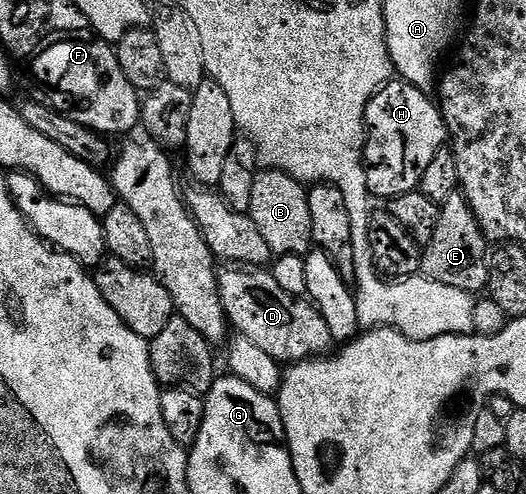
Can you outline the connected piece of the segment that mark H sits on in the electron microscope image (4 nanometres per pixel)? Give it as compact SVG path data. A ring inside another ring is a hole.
M390 81L373 96L373 100L365 106L365 172L367 173L367 189L370 196L377 195L382 201L399 197L408 191L418 190L421 178L427 170L427 165L435 158L447 143L447 128L445 118L441 116L440 106L428 99L426 92L420 87L413 87L404 81Z

